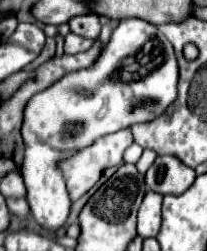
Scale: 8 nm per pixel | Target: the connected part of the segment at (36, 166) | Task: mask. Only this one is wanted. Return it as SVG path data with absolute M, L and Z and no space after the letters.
M131 17L119 21L95 65L61 77L27 103L23 119L23 181L31 215L43 229L55 233L69 217L71 201L57 161L69 157L79 147L91 145L101 135L165 113L177 99L177 79L177 59L169 41L155 31L153 23Z

